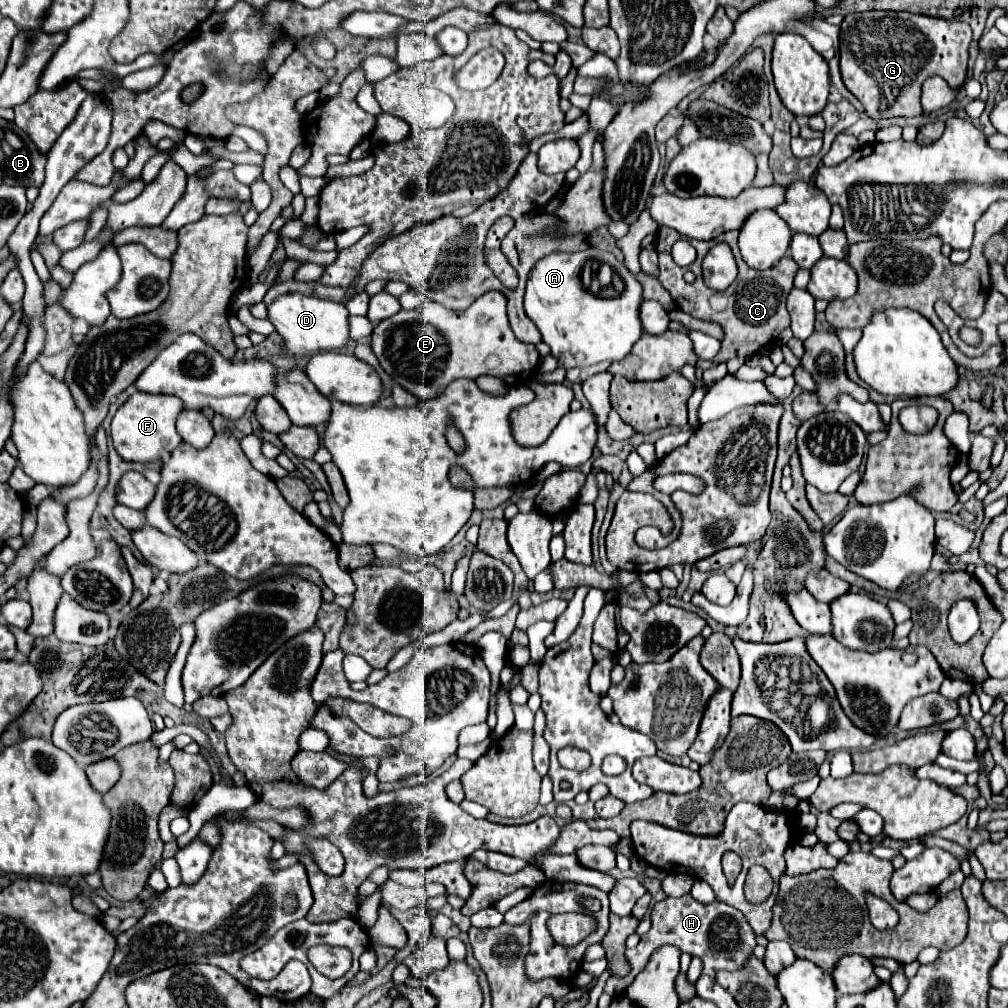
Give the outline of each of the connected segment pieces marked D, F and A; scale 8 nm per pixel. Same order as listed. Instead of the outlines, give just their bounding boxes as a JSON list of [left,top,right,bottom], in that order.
[[268,294,350,358],[112,392,184,462],[524,250,644,368]]

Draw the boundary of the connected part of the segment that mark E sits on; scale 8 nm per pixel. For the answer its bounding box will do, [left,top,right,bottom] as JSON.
[370,290,540,402]

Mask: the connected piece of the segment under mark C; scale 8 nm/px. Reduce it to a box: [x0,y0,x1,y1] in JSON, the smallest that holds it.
[656,226,798,368]

